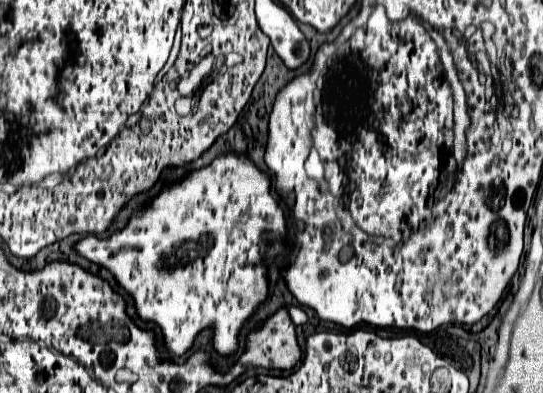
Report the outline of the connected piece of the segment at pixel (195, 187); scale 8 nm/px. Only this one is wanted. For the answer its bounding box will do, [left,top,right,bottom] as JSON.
[73,153,285,355]

